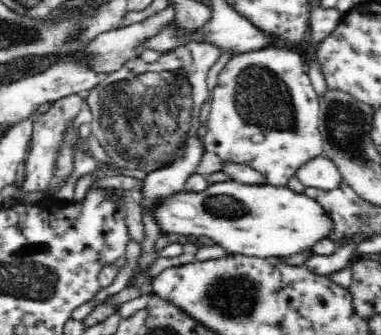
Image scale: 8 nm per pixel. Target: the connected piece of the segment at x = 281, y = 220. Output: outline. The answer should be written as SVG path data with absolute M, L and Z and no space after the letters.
M235 182L211 183L203 192L187 190L166 198L155 210L157 223L161 231L167 234L201 236L217 243L232 255L243 254L249 258L291 258L299 254L314 254L312 247L324 239L331 240L335 223L327 215L327 211L314 198L309 198L305 192L296 192L285 186L248 185Z

